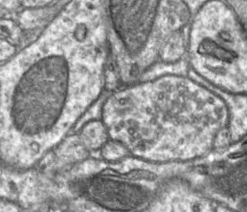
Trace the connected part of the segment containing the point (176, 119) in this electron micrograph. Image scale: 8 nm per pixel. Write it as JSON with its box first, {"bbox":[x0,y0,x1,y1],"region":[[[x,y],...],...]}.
{"bbox":[101,75,229,162],"region":[[[164,75],[153,81],[137,82],[114,91],[104,102],[101,121],[110,140],[122,143],[130,155],[152,162],[187,161],[208,153],[216,133],[228,125],[229,111],[219,96],[187,76]]]}

